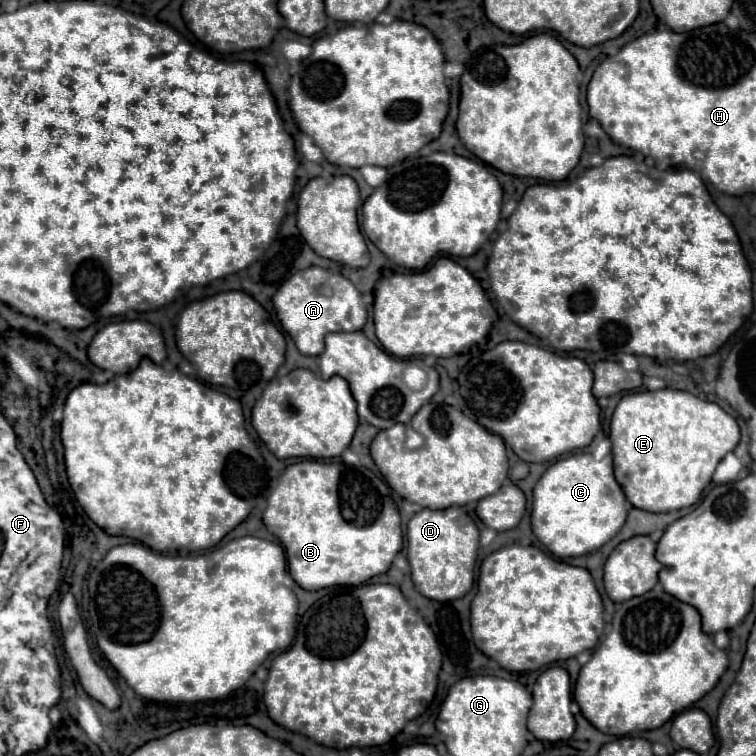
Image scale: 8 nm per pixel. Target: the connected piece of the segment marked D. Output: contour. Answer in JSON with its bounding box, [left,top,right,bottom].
[408,508,478,600]

